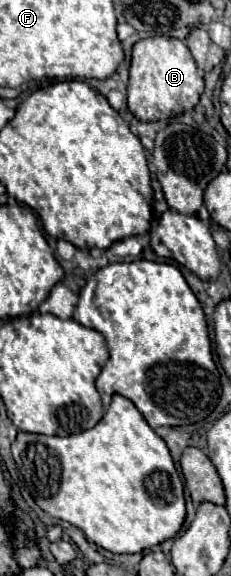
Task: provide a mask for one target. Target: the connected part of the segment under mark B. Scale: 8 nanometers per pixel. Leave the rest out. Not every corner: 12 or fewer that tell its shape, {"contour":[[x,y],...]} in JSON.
{"contour":[[182,40],[134,44],[128,110],[168,120],[200,102],[204,80]]}

